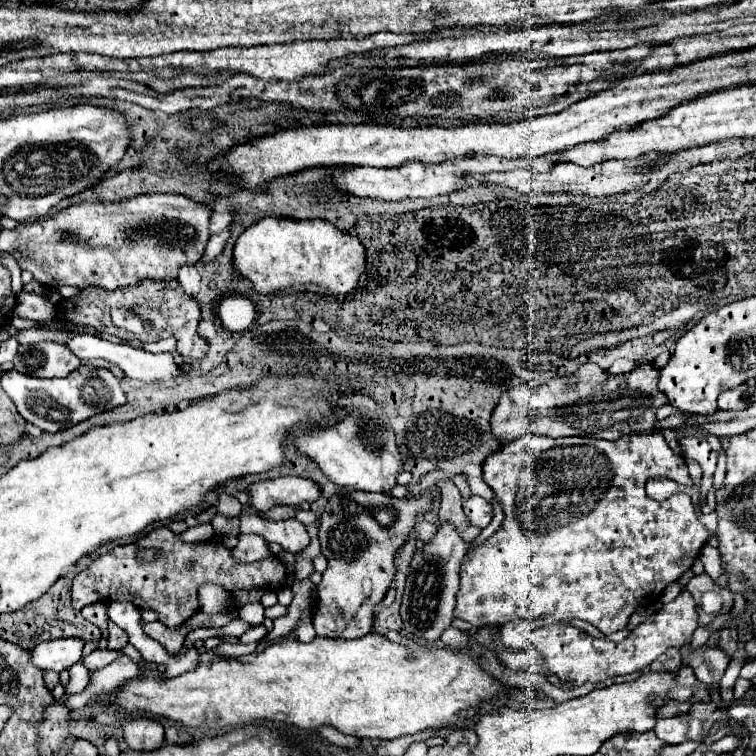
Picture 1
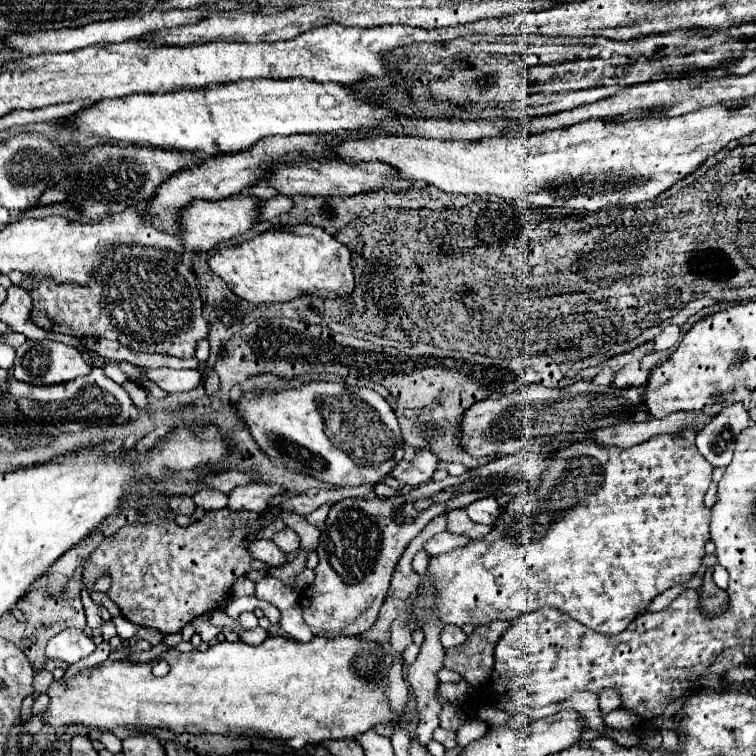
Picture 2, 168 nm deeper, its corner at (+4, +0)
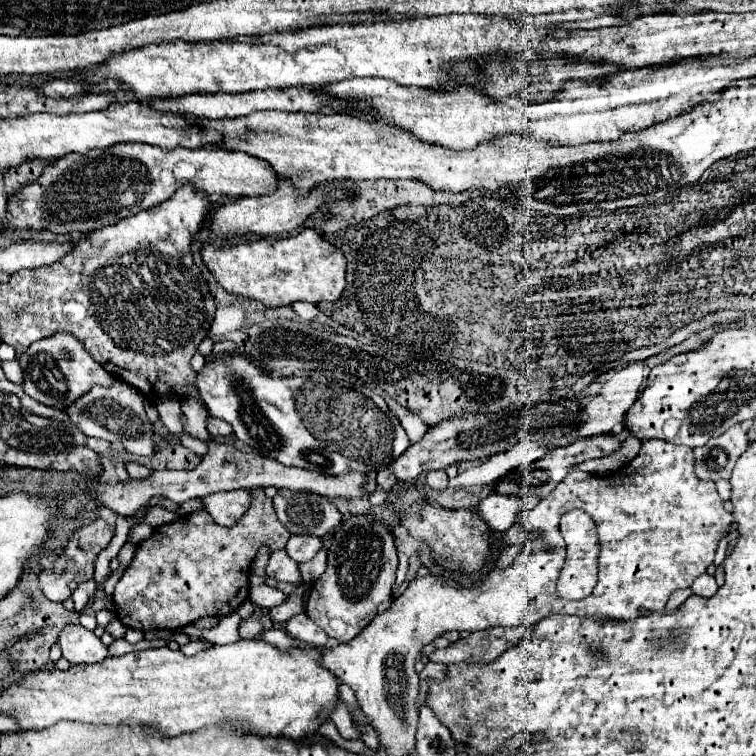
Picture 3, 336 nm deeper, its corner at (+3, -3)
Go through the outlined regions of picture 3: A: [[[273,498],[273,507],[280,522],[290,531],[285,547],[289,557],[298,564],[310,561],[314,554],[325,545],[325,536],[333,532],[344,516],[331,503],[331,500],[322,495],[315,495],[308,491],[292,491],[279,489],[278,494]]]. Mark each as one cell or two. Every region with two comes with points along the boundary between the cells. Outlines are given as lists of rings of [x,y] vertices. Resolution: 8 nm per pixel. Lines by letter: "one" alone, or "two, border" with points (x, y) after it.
A: two, border (291, 534), (308, 534), (324, 539)

